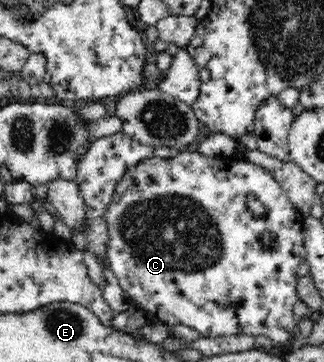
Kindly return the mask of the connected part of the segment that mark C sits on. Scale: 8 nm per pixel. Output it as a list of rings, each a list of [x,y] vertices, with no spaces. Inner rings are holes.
[[[181,151],[178,156],[170,159],[150,157],[144,159],[133,167],[128,168],[126,174],[117,182],[102,214],[106,223],[107,250],[104,256],[118,277],[120,286],[132,304],[140,308],[144,315],[145,323],[162,323],[165,325],[190,326],[198,330],[204,337],[220,337],[230,335],[268,336],[274,344],[290,340],[298,336],[298,318],[294,316],[293,306],[298,301],[296,296],[295,271],[297,266],[307,262],[308,252],[305,245],[303,232],[303,216],[297,208],[284,195],[282,187],[276,179],[269,175],[262,167],[252,164],[239,157],[211,159],[198,151]],[[254,199],[260,204],[261,210],[255,211],[249,207],[249,200]]]

